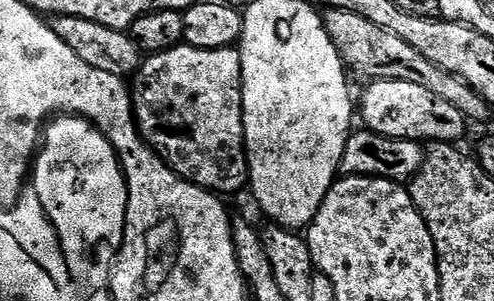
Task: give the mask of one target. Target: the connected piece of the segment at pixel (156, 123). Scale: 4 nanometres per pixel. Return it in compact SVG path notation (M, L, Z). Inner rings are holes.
M183 42L167 52L147 55L132 77L132 99L138 131L176 175L215 194L238 192L247 187L250 168L246 164L242 117L242 59L237 47L200 50Z

